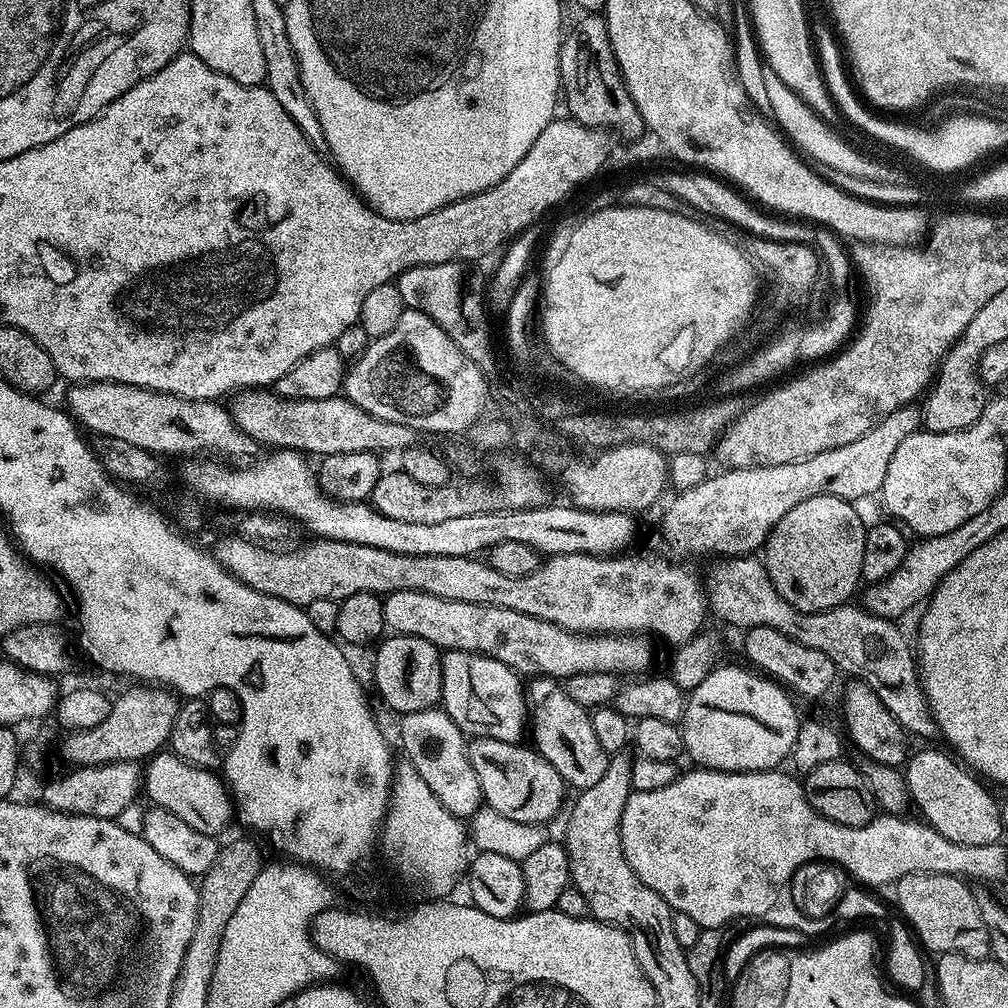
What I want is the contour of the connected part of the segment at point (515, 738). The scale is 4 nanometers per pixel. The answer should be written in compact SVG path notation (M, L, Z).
M445 651L442 656L442 708L449 718L469 737L489 736L498 742L521 743L530 724L530 704L526 699L521 677L510 666L489 656L479 656L476 652Z

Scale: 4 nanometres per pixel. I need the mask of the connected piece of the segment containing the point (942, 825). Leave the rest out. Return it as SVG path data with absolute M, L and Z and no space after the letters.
M924 748L921 752L913 751L909 755L903 774L914 808L924 815L921 817L935 832L950 842L958 842L962 846L1001 843L1005 833L998 800L983 788L985 785L963 763L957 762L947 751L944 752L936 748Z

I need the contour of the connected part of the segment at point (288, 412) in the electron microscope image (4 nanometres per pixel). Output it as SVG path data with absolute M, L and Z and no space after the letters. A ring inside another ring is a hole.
M246 388L237 391L231 400L230 413L233 422L253 442L257 445L265 444L265 449L268 450L302 452L312 458L355 452L396 454L418 440L415 428L374 418L374 414L366 414L366 410L354 406L354 402L350 402L343 395L334 398L291 400L268 388Z

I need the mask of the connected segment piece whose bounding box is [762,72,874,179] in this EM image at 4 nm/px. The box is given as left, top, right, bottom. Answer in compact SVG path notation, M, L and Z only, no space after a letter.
M762 72L762 77L767 89L767 100L770 101L771 119L778 125L779 131L809 161L817 160L818 163L825 164L826 167L833 168L836 172L841 172L840 176L844 178L857 176L864 179L873 175L872 168L859 163L855 153L844 148L845 137L841 133L836 133L837 129L833 125L824 120L816 120L816 116L812 116L812 112L808 112L808 108L804 108L804 104L800 104L800 100L796 100L796 96L792 96L792 92L788 92L788 88L784 88L784 84L780 84L780 80L776 80L776 76L772 76L772 72Z

